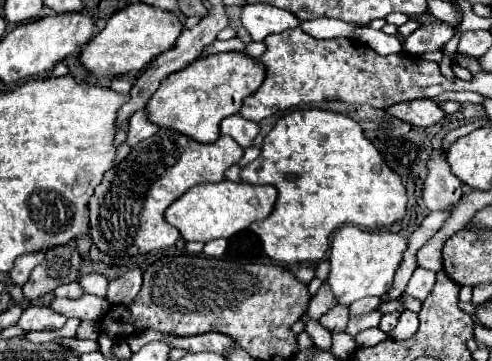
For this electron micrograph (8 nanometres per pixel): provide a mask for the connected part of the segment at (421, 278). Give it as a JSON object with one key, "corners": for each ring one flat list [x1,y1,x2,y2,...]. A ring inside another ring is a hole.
{"corners":[[417,268,405,288,405,294,417,298,417,300,423,300,423,296,427,296,431,292,435,284,435,272,431,270,425,270,425,268]]}

